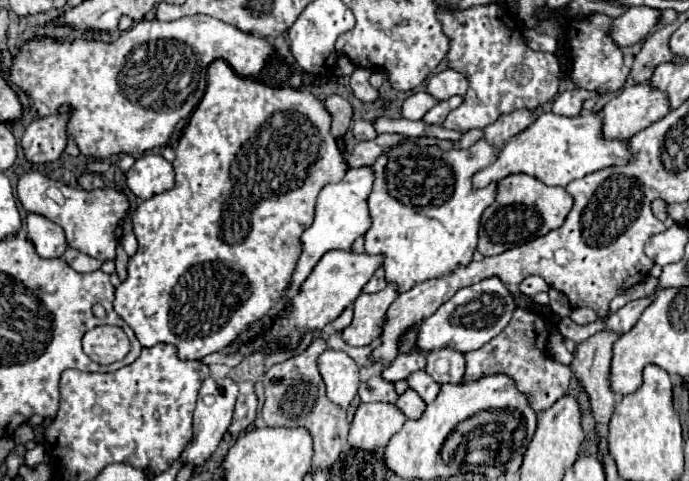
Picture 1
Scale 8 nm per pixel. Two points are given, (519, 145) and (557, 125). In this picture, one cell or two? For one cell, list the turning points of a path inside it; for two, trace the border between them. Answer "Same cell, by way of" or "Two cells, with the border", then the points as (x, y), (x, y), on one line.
Same cell, by way of (555, 123)

